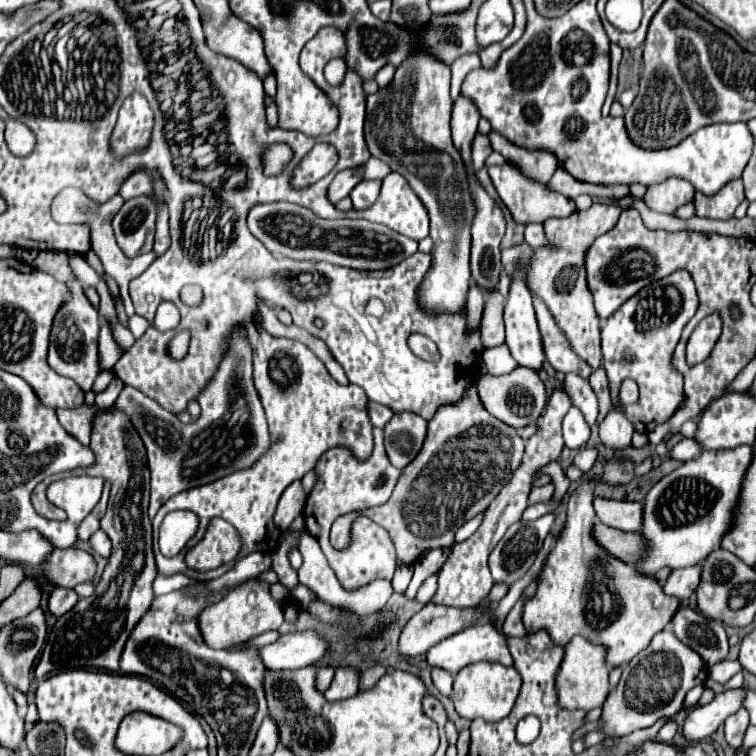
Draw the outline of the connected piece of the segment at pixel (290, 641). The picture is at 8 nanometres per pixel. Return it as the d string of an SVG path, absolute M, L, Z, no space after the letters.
M292 632L280 636L274 644L258 650L266 670L306 668L326 652L326 642L316 632Z

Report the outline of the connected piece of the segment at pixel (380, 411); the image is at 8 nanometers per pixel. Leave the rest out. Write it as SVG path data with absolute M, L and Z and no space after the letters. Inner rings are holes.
M368 400L368 416L370 416L372 426L382 426L382 428L384 428L384 426L390 422L392 414L394 414L394 412L392 412L390 408L386 408L386 406L378 404L378 402Z

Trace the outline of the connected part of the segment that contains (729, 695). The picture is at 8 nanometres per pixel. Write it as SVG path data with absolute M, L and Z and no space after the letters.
M736 688L736 690L728 690L724 694L718 694L710 704L706 706L696 706L684 726L682 726L682 736L690 742L702 742L704 738L710 738L712 732L716 732L716 728L734 712L738 712L742 708L742 700L744 700L744 688Z

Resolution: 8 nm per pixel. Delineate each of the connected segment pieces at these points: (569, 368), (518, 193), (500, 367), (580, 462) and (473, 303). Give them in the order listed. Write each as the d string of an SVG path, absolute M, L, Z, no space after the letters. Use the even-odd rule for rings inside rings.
M532 294L532 298L534 298L536 318L538 318L538 326L540 326L540 334L542 334L548 362L558 372L576 372L578 376L588 378L592 372L590 364L582 362L582 358L578 358L578 354L574 354L570 340L566 338L566 334L562 334L558 330L558 324L554 322L554 316L550 316L550 310L542 302L542 298L538 298L536 294Z
M504 164L504 166L490 166L488 168L488 174L491 178L500 200L502 196L506 196L506 208L510 210L512 218L516 224L530 224L530 222L544 222L546 218L566 218L570 216L574 210L576 210L576 204L574 200L562 196L562 194L556 194L556 192L550 192L546 186L542 184L534 184L530 180L526 180L522 176L522 172L518 168L514 168L512 164Z
M500 344L500 346L494 346L494 348L488 348L484 350L482 354L486 366L488 366L488 372L494 374L494 376L500 376L500 374L508 374L512 372L518 364L514 362L510 350L506 344Z
M582 448L582 450L578 450L578 454L574 458L574 464L582 472L588 472L596 464L596 458L598 458L598 450L596 448Z
M476 284L470 286L468 292L468 304L466 304L466 316L468 316L468 332L476 330L480 326L480 318L482 318L482 310L484 310L484 294L480 292L480 288Z

